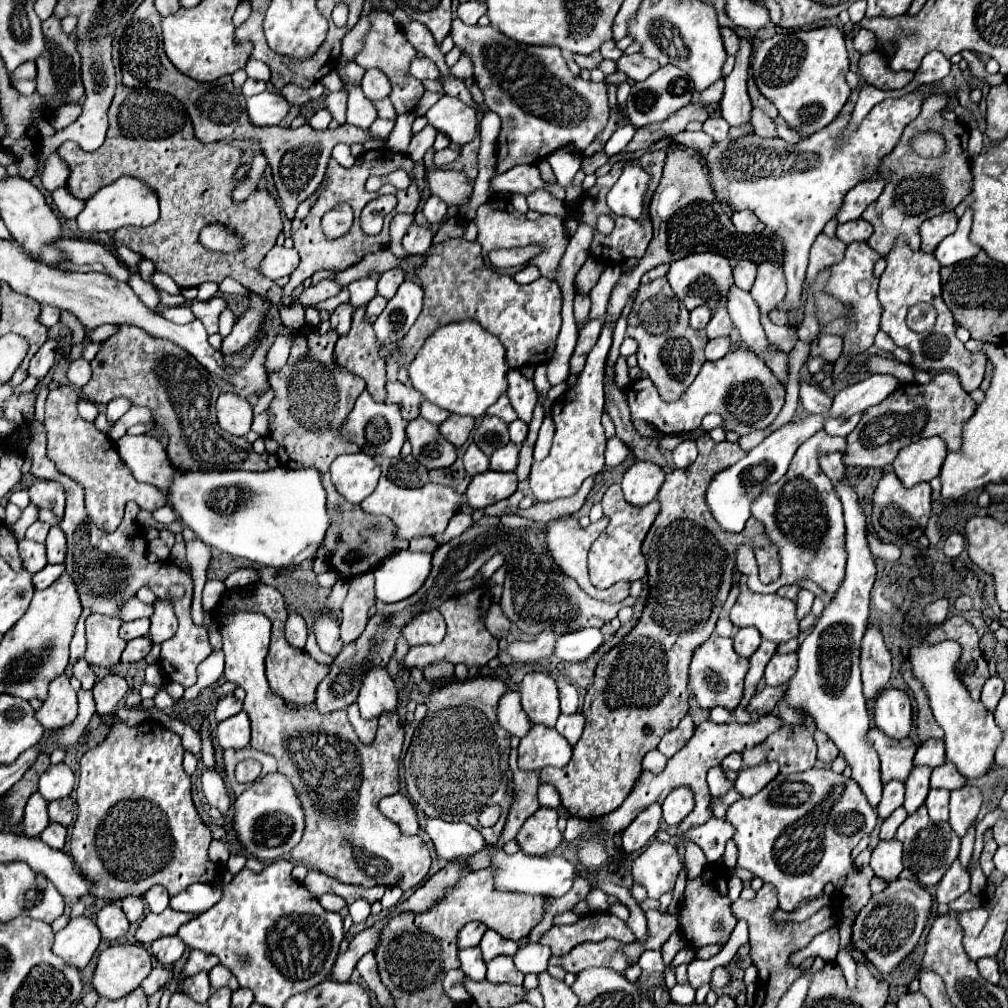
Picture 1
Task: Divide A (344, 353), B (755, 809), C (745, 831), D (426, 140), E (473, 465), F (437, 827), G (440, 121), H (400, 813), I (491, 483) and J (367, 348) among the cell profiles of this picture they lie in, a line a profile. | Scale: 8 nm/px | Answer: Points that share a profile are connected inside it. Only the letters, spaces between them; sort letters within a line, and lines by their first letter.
A J
B C
D
E
F
G
H
I

